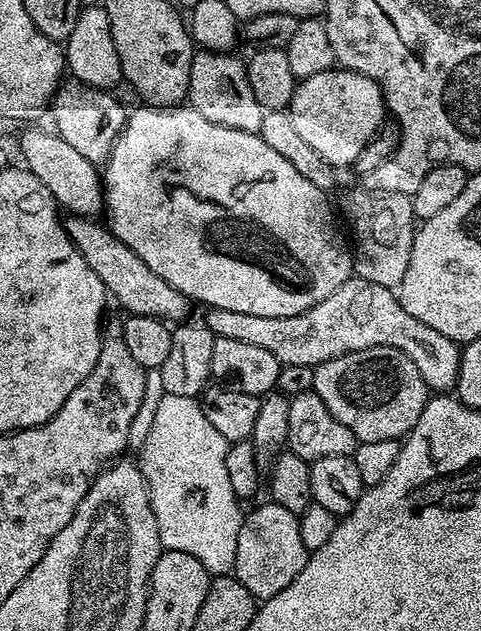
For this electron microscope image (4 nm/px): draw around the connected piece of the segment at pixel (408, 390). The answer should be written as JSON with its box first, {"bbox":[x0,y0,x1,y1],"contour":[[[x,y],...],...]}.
{"bbox":[312,347,431,443],"contour":[[[390,347],[359,349],[355,353],[323,361],[313,368],[312,391],[321,398],[323,405],[327,405],[327,409],[331,409],[331,417],[335,417],[335,421],[351,429],[358,443],[404,440],[415,421],[420,420],[419,413],[425,412],[427,401],[431,398],[429,387],[423,381],[419,369],[415,369],[415,361],[411,361],[411,357],[407,357],[399,349]]]}

